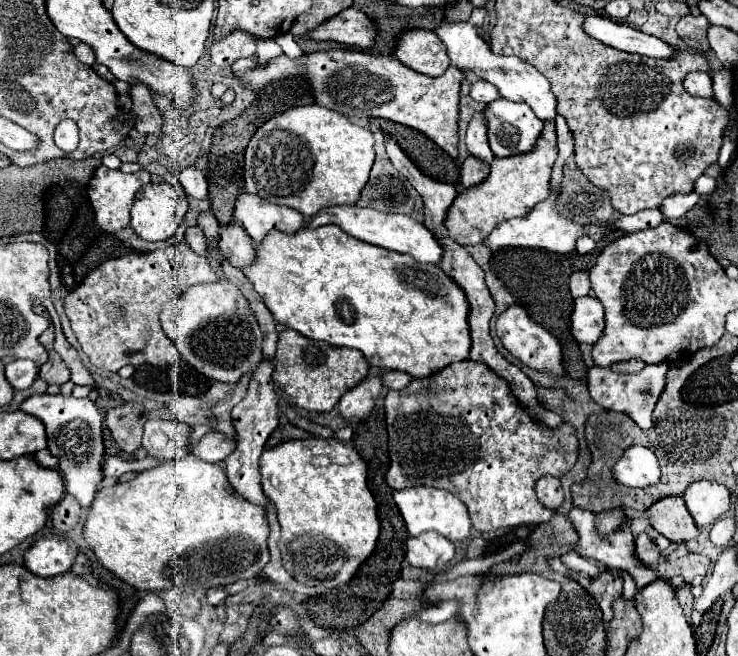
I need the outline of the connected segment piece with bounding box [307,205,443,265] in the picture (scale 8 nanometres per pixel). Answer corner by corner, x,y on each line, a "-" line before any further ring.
339,205
339,207
325,209
323,213
315,213
315,217
309,217
307,227
315,229
315,227
321,227
321,225
327,225
327,223
339,225
347,235
361,239
365,243
371,243
371,245
377,245
377,247
387,247
389,251
413,255
421,263
435,263
437,265
439,257
443,253
441,245
427,231
427,227
423,223
417,223
415,219
407,217
407,215
387,215
383,211
375,211
375,209
367,209
367,207

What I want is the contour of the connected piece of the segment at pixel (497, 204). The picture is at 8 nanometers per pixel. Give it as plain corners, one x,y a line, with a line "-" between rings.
545,123
543,135
539,137
535,149
525,155
513,155
507,159
493,159
489,177
473,185
471,189
463,189
461,195
455,197
451,209
445,217
445,227
449,237
459,245
477,245
483,241
491,229
511,217
525,217
539,201
549,195
551,167
557,159
557,141
555,141
555,125

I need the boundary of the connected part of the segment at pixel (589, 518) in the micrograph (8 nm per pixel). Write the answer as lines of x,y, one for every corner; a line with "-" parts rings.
575,507
575,509
571,509
569,517
571,517
571,523
573,523
573,527
575,527
577,535
579,535
579,541
577,541
577,547
575,547
575,551
577,551
579,555
593,557
593,559
605,563
607,567
621,567
621,569
629,571
629,573
633,575
635,583
637,583
637,589
645,587
647,583
651,583
651,581
655,581
655,579
659,577
657,571
651,571
651,569
645,567
643,563
639,563
639,559
635,559
635,555
633,555
633,551
635,551
635,541
633,541
633,535
631,535
627,517
621,519
621,525
619,525
613,533
603,535
603,537
599,537
599,533
595,531
595,517
597,517
597,515
595,515
593,511
585,511
585,509

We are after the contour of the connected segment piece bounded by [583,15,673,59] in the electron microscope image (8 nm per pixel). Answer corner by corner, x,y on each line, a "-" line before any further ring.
587,15
583,23
583,31
593,39
609,47
615,47
619,51
639,53
647,57
663,57
663,59
673,57
673,47
669,43
661,41
659,37
647,35
639,29
633,29
627,23
611,21
605,15

